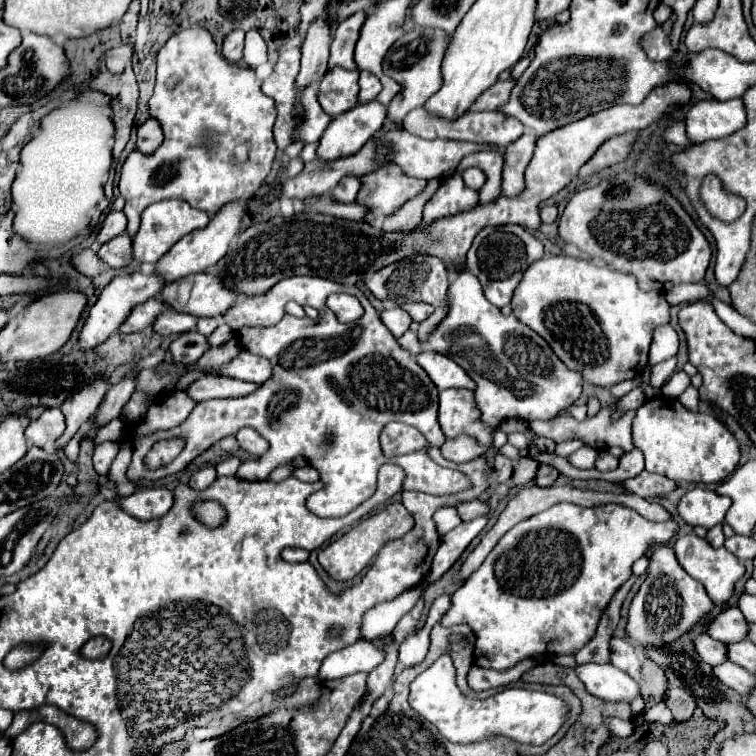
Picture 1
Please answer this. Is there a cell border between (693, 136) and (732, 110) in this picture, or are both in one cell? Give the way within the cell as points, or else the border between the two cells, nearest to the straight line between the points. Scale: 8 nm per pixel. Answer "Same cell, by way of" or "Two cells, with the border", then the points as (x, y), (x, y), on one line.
Same cell, by way of (696, 135), (729, 128)

